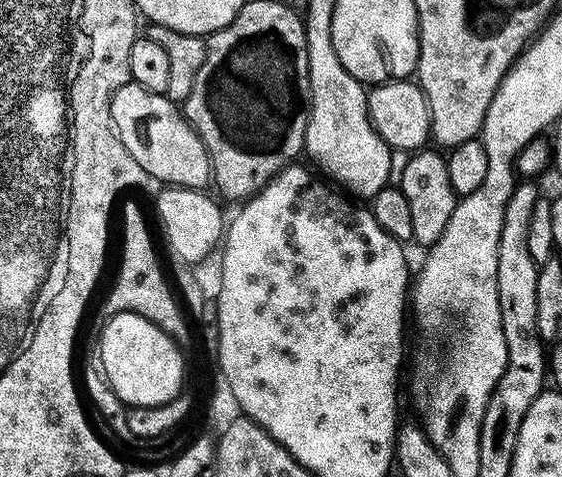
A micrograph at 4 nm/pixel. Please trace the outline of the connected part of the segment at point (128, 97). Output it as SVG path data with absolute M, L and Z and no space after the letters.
M134 83L121 87L115 92L115 98L111 101L111 118L121 143L125 143L129 155L133 155L137 163L141 163L141 167L152 182L164 181L162 184L167 187L200 191L206 190L208 188L206 185L212 184L211 156L207 154L205 143L195 134L195 129L181 112L180 106L164 94L150 93L145 91L145 87Z

